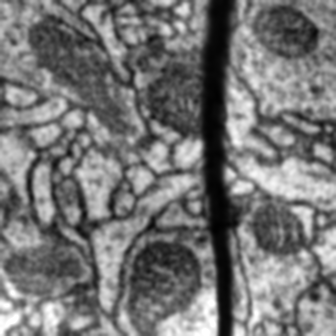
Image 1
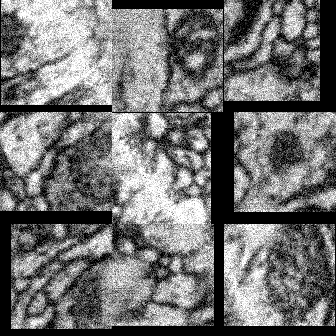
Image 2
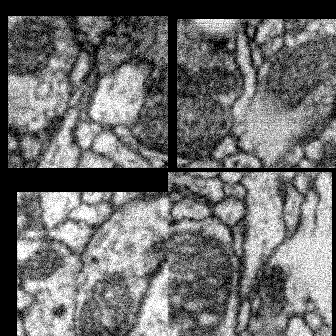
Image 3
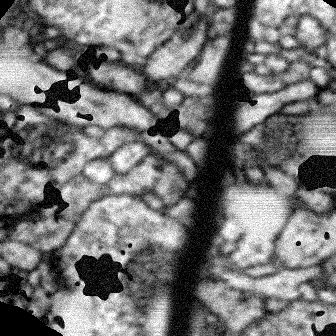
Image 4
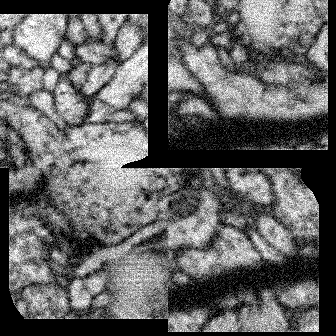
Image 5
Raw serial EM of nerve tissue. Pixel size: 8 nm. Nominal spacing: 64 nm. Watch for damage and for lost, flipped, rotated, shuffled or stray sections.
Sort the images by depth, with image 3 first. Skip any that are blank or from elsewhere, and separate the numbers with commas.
3, 1, 4, 2, 5

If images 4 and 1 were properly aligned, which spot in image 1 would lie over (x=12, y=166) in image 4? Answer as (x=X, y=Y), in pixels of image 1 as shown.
(x=283, y=263)

